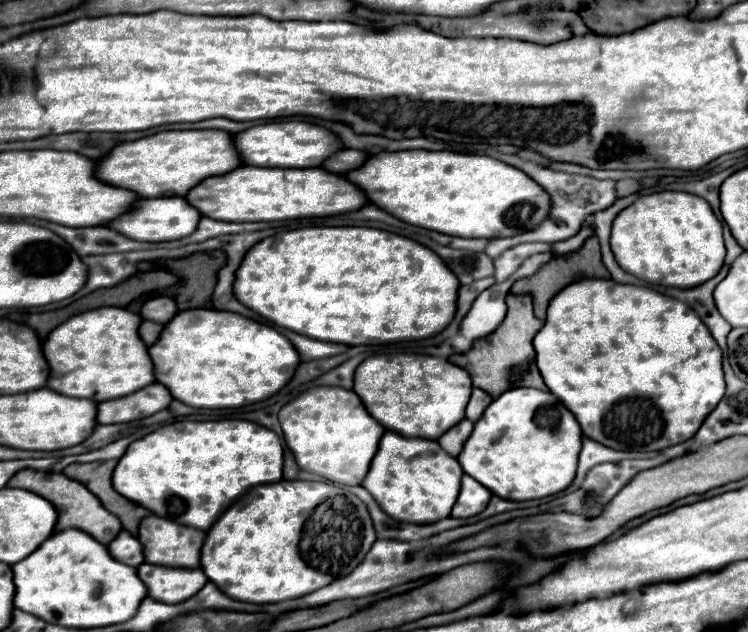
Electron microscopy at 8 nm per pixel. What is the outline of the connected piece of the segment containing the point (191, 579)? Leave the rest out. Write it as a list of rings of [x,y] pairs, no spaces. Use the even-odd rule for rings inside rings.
[[[141,564],[137,568],[137,574],[147,586],[147,596],[165,604],[181,604],[189,600],[189,596],[195,596],[197,590],[207,582],[207,576],[201,568],[183,570]]]

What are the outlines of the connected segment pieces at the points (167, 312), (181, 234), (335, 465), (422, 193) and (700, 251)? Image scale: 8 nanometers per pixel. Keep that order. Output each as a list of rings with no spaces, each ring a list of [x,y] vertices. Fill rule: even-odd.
[[[169,296],[151,298],[141,308],[141,316],[145,320],[153,320],[153,322],[159,322],[159,324],[167,324],[175,314],[177,314],[177,304]]]
[[[173,196],[173,198],[151,198],[151,200],[139,200],[127,216],[121,216],[119,220],[113,220],[109,226],[117,232],[141,240],[141,242],[169,242],[169,240],[181,240],[195,232],[197,224],[201,220],[201,214],[197,208],[193,208],[185,198]]]
[[[317,386],[303,392],[281,408],[279,424],[283,428],[285,444],[295,454],[299,468],[343,486],[357,486],[363,482],[379,448],[379,440],[385,434],[385,428],[365,412],[359,396],[353,390],[337,386]]]
[[[403,150],[403,152],[379,152],[371,156],[361,168],[349,172],[349,180],[361,186],[369,200],[395,218],[407,224],[421,226],[427,230],[437,230],[449,236],[461,238],[507,238],[521,234],[525,230],[537,228],[545,216],[549,216],[551,200],[549,194],[519,168],[499,162],[489,156],[461,154],[461,152],[429,152],[429,150]]]
[[[655,192],[637,198],[617,214],[611,248],[625,272],[649,284],[671,284],[677,288],[695,288],[711,280],[725,258],[721,222],[705,200],[687,192]]]

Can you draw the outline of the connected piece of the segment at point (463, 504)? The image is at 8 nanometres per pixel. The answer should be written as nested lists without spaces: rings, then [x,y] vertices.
[[[465,474],[461,478],[461,492],[453,506],[451,516],[453,518],[477,516],[479,512],[485,510],[485,504],[489,504],[489,498],[491,498],[491,492],[487,488],[483,488],[477,480],[473,480],[471,476]]]

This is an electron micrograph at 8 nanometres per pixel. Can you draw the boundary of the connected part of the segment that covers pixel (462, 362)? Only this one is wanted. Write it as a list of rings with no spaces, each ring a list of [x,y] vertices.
[[[507,296],[507,316],[503,324],[489,334],[487,338],[481,338],[473,344],[473,348],[467,354],[453,354],[451,360],[457,366],[463,366],[469,376],[473,386],[485,390],[491,398],[501,396],[505,390],[519,388],[519,386],[533,386],[547,390],[537,366],[535,366],[535,350],[533,350],[533,336],[541,330],[543,322],[533,316],[533,304],[531,296]]]

